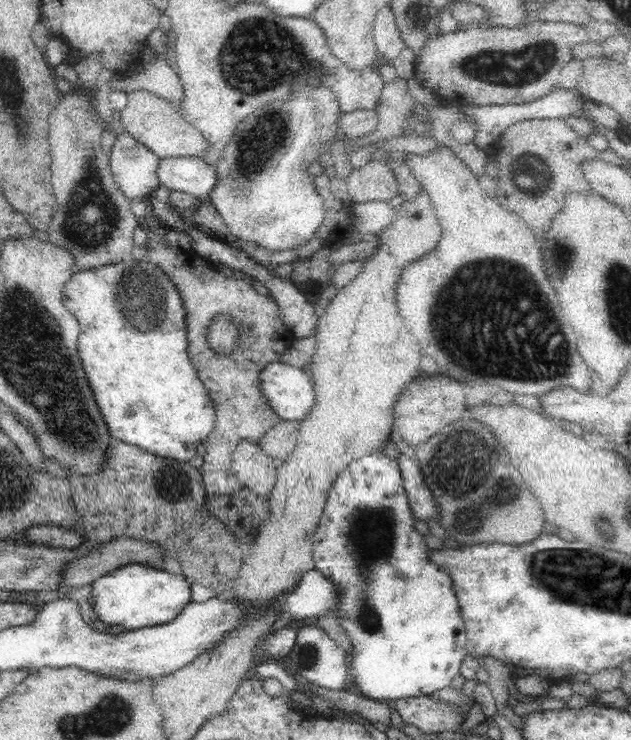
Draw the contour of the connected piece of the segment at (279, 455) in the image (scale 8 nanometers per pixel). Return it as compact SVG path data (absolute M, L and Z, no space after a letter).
M280 420L259 440L260 449L276 462L286 460L295 447L300 427L298 421Z

